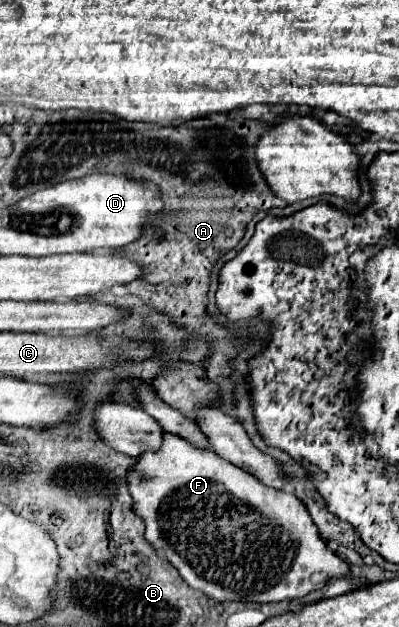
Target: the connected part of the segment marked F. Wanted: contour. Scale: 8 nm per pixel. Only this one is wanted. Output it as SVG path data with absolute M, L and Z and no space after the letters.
M167 433L167 441L163 443L163 449L159 449L159 453L145 453L143 457L139 457L137 465L129 469L129 491L133 495L135 501L135 511L139 513L139 517L145 521L147 531L145 537L147 541L159 549L167 561L171 561L171 565L179 571L179 575L193 587L203 591L207 597L215 599L215 601L247 601L247 603L279 603L283 599L299 599L309 595L311 591L323 589L327 585L329 579L339 577L339 575L347 575L349 573L349 565L337 557L335 553L327 551L325 541L321 539L311 515L307 513L307 509L303 507L303 503L295 497L295 495L287 495L285 491L277 491L271 489L267 485L263 485L257 477L251 477L251 473L235 467L233 463L221 459L215 451L211 453L203 453L203 449L195 449L193 445L187 445L187 441L181 441L181 437L173 437L171 433Z

